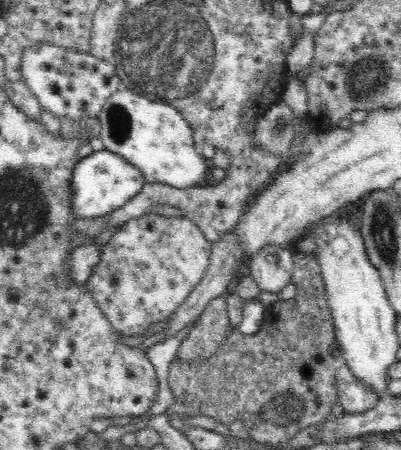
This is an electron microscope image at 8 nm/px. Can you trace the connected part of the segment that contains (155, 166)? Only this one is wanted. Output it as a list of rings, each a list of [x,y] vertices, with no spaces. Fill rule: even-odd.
[[[132,85],[118,86],[102,105],[98,118],[102,127],[99,138],[105,148],[139,166],[150,182],[187,188],[198,184],[211,166],[195,151],[192,128],[180,110],[169,102],[150,100]]]

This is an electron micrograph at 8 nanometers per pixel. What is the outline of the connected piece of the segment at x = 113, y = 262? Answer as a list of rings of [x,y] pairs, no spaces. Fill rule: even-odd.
[[[146,214],[141,220],[127,221],[109,238],[102,262],[87,282],[104,313],[125,338],[142,336],[148,326],[170,318],[190,298],[208,268],[210,255],[210,239],[190,218]]]

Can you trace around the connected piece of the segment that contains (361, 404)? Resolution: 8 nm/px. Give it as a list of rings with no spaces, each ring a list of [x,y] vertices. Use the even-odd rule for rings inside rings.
[[[346,362],[339,363],[336,367],[335,386],[347,413],[366,412],[374,408],[381,398],[379,390],[372,383],[357,376]]]

